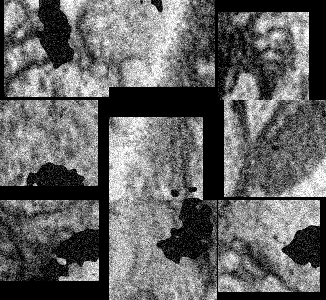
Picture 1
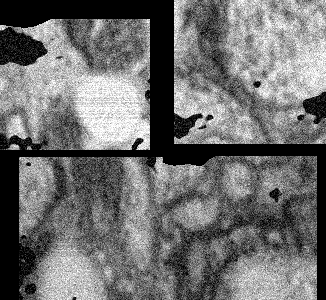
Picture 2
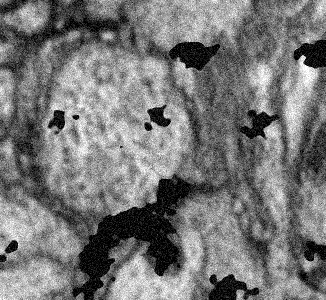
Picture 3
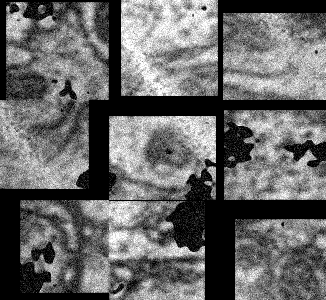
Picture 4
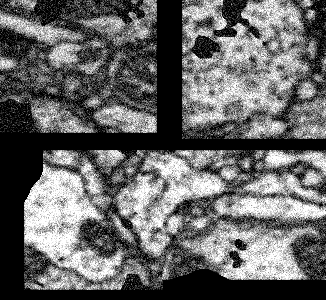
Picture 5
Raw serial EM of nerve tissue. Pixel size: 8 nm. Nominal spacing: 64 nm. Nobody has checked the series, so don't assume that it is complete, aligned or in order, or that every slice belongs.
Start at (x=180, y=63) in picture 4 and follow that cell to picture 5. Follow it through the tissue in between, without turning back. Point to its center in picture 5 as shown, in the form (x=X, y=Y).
(x=260, y=128)

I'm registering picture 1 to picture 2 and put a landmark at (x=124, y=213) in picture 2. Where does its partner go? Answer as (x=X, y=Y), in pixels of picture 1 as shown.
(x=192, y=180)

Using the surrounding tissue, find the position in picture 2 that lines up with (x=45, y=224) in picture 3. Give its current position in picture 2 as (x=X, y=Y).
(x=228, y=110)

